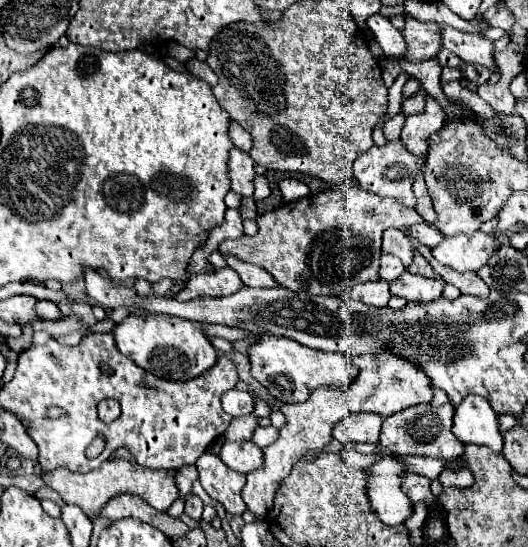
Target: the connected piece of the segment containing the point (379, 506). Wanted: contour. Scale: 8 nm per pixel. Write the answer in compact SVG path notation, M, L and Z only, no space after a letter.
M377 449L379 459L365 469L365 473L369 475L367 479L367 493L369 493L369 505L375 513L377 519L381 519L385 525L403 525L411 515L413 515L413 507L415 503L401 491L401 483L403 483L403 475L407 475L407 467L393 455L393 453L385 453L383 449Z

